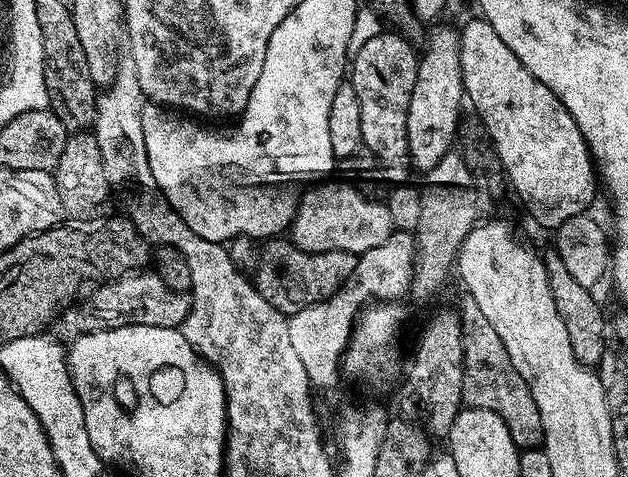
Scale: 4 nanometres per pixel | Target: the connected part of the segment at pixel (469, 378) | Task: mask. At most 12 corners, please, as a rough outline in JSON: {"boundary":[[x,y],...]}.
{"boundary":[[467,296],[462,400],[491,409],[523,450],[542,420],[504,339]]}

